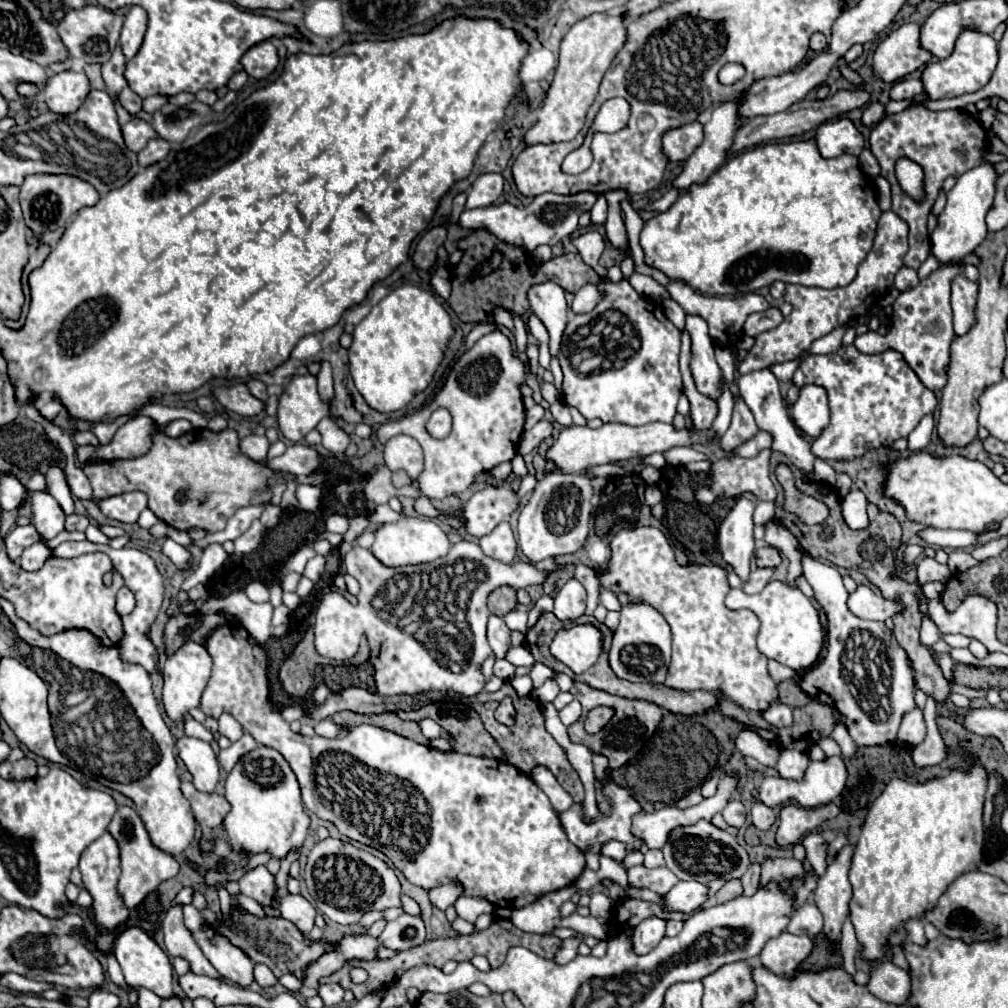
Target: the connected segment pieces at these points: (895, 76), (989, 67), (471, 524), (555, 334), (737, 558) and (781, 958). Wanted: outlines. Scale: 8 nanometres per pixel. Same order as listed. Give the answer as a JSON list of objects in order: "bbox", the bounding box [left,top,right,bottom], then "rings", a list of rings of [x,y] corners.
[{"bbox":[874,22,932,82],"rings":[[[908,22],[878,44],[874,54],[874,74],[884,82],[896,82],[930,60],[932,54],[926,48],[920,48],[920,24]]]},{"bbox":[922,30,998,100],"rings":[[[964,30],[956,42],[952,56],[932,62],[924,68],[922,72],[924,94],[930,100],[938,100],[938,98],[954,98],[954,96],[978,92],[980,88],[984,88],[984,84],[988,84],[996,68],[996,62],[998,62],[998,48],[996,48],[994,38],[988,34],[974,32],[974,30]]]},{"bbox":[464,482,518,536],"rings":[[[508,482],[490,484],[472,494],[464,504],[464,528],[470,536],[484,536],[502,520],[508,520],[518,506],[518,494],[512,492]]]},{"bbox":[528,282,566,356],"rings":[[[542,282],[542,284],[534,284],[528,290],[528,302],[530,302],[530,310],[544,322],[548,334],[550,334],[550,354],[556,356],[560,350],[560,338],[562,332],[566,328],[566,298],[564,298],[564,290],[556,284],[556,282]]]},{"bbox":[718,496,756,582],"rings":[[[738,496],[734,508],[724,518],[718,540],[724,560],[736,570],[736,574],[746,582],[750,574],[750,560],[754,556],[754,508],[756,504],[744,496]]]},{"bbox":[760,932,812,976],"rings":[[[782,932],[780,936],[768,940],[760,952],[760,962],[776,976],[790,976],[798,964],[812,952],[812,940],[808,936],[794,936]]]}]

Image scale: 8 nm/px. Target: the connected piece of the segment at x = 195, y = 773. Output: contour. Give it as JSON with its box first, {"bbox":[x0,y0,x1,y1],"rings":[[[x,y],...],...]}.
{"bbox":[176,738,220,792],"rings":[[[180,738],[176,740],[176,752],[186,764],[188,772],[192,774],[192,784],[200,792],[214,792],[218,784],[220,766],[216,760],[216,754],[208,742],[196,740],[196,738]]]}

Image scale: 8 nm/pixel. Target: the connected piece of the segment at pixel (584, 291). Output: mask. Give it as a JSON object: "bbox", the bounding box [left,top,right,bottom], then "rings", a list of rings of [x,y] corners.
{"bbox":[572,284,600,314],"rings":[[[584,284],[576,294],[574,294],[574,302],[572,302],[572,312],[574,314],[584,314],[584,312],[590,312],[598,300],[600,300],[600,292],[596,290],[594,284]]]}

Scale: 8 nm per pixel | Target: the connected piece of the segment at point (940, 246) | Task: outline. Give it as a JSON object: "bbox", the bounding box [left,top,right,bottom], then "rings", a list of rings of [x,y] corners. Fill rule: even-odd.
{"bbox":[930,164,996,266],"rings":[[[980,164],[968,172],[964,172],[958,180],[956,186],[946,194],[948,202],[942,214],[938,216],[938,226],[930,234],[930,254],[944,266],[944,264],[962,264],[964,256],[974,252],[976,246],[984,240],[988,234],[984,216],[992,206],[994,200],[994,184],[996,184],[996,170],[992,164]]]}

